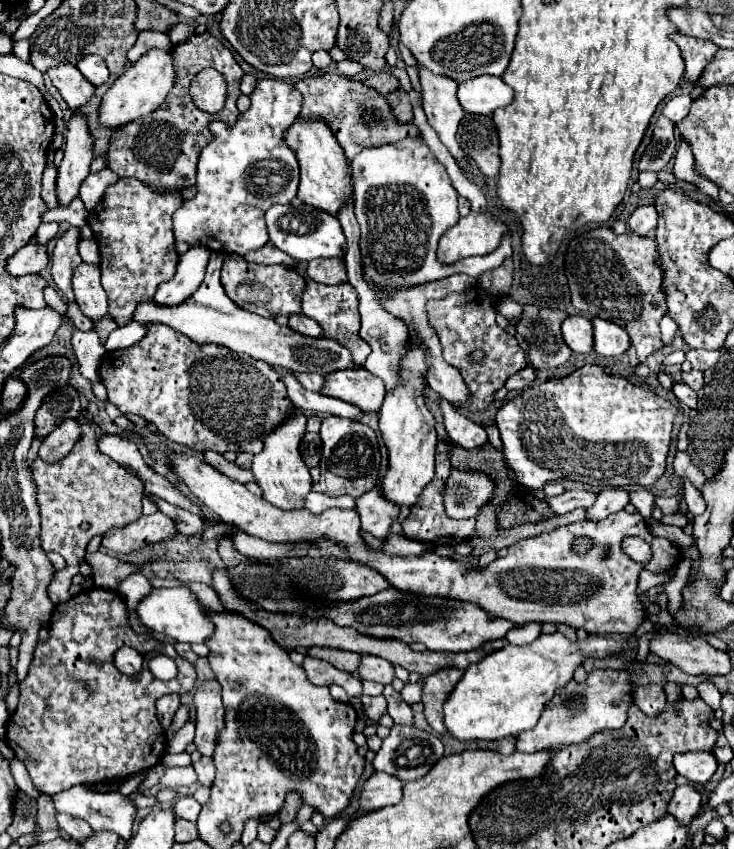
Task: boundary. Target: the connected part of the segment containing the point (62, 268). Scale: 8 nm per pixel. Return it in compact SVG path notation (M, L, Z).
M70 227L62 237L58 237L52 253L52 279L58 285L58 289L64 293L68 303L74 303L72 275L74 269L82 263L78 255L78 243L80 243L80 229Z

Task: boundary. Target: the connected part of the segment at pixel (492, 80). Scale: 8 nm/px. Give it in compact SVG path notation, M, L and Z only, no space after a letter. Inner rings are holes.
M480 75L458 85L458 101L466 113L490 115L494 109L510 105L512 99L514 89L500 77Z

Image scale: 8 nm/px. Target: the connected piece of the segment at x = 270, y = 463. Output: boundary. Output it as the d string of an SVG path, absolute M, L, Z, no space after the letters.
M294 409L292 415L288 415L266 439L264 449L254 455L252 461L252 473L256 477L256 483L264 491L264 499L280 509L302 509L304 497L312 489L312 477L310 469L306 467L302 455L300 455L300 441L306 433L306 415L298 409Z

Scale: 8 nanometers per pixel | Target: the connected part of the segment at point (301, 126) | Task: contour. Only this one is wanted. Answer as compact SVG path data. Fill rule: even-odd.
M298 117L286 129L284 143L296 153L296 159L300 165L298 199L316 209L336 215L342 201L346 201L352 195L352 183L348 177L348 159L344 157L344 151L340 149L328 123L320 121L320 117L312 117L312 119Z

